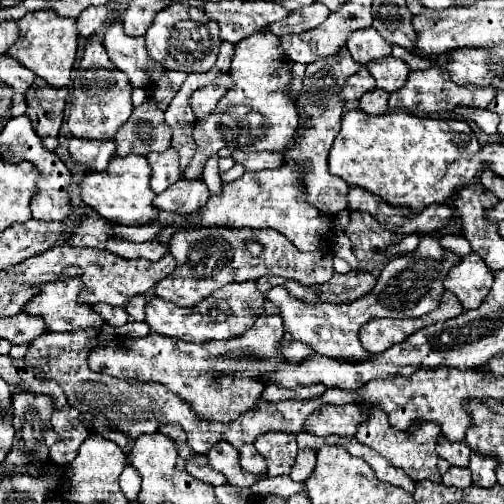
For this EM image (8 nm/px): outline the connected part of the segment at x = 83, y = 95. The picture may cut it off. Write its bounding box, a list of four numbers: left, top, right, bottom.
[67,35,133,141]

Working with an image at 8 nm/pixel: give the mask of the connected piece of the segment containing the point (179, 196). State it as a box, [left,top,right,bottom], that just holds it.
[155,177,209,213]

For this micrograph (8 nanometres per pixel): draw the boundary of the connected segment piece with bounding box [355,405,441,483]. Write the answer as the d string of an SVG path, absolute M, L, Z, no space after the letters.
M373 405L371 407L371 417L369 423L365 423L363 427L359 427L355 439L371 449L375 449L379 455L383 455L387 461L391 461L391 465L403 469L409 473L409 477L413 481L423 481L429 479L431 483L441 483L441 475L437 469L437 435L441 433L441 429L437 427L437 423L423 423L413 435L407 435L403 431L397 431L391 427L391 423L387 421L387 415Z

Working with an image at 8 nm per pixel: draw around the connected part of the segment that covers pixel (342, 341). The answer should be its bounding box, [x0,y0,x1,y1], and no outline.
[267,235,457,359]

